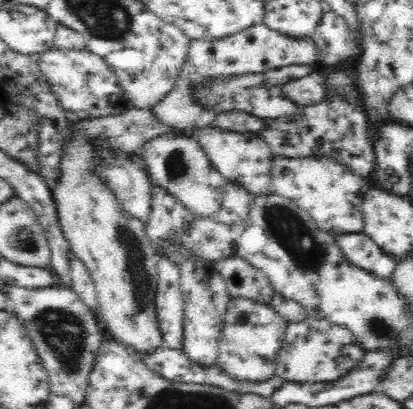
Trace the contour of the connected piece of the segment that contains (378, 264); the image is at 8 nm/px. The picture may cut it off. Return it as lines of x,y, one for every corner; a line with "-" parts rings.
336,233
334,238
353,265
382,278
392,276
397,265
396,257
384,253
366,233

